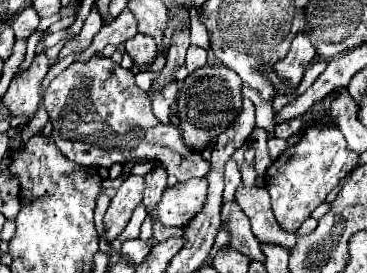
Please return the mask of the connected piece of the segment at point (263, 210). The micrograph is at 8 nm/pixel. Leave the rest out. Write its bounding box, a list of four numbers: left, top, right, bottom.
[235,186,297,248]

